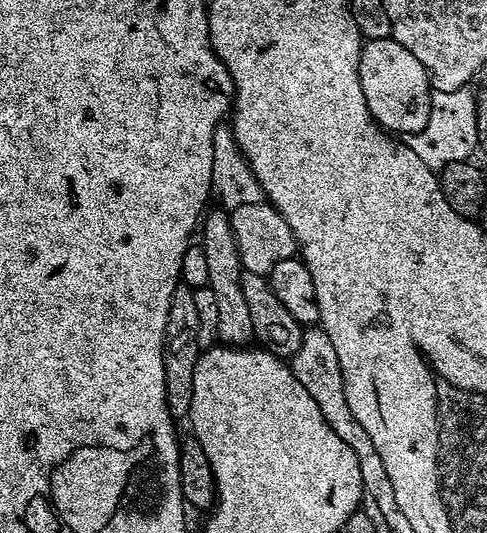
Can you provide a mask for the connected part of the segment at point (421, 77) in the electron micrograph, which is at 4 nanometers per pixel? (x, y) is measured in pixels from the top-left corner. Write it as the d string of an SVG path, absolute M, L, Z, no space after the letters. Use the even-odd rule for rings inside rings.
M393 36L363 44L360 79L368 111L383 129L394 135L409 135L418 133L428 123L432 92L428 75L420 59Z

